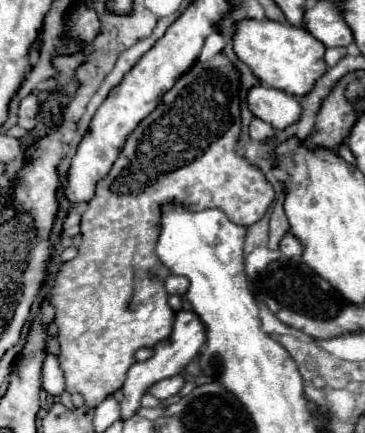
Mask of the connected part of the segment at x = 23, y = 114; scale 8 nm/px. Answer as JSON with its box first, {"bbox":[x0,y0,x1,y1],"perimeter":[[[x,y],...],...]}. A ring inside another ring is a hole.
{"bbox":[18,95,40,129],"perimeter":[[[28,95],[20,101],[18,107],[18,125],[24,129],[32,129],[36,125],[34,117],[38,113],[38,105],[40,105],[40,97],[38,95]]]}

